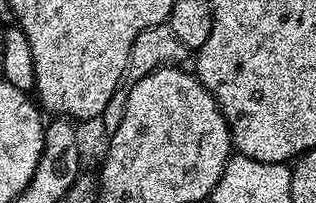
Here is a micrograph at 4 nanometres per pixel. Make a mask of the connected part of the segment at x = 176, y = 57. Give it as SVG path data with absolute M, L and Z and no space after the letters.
M167 23L149 27L143 33L139 33L135 41L132 42L131 53L129 54L128 64L124 69L124 75L99 117L99 124L101 123L101 129L104 132L103 135L83 131L76 137L76 149L79 151L82 166L89 167L89 164L93 162L93 164L96 164L101 158L104 158L106 149L109 147L109 136L113 135L116 129L119 129L126 102L130 97L131 89L135 87L135 83L145 77L147 73L151 73L160 67L183 63L187 55L189 55L189 49L178 41L174 31Z

